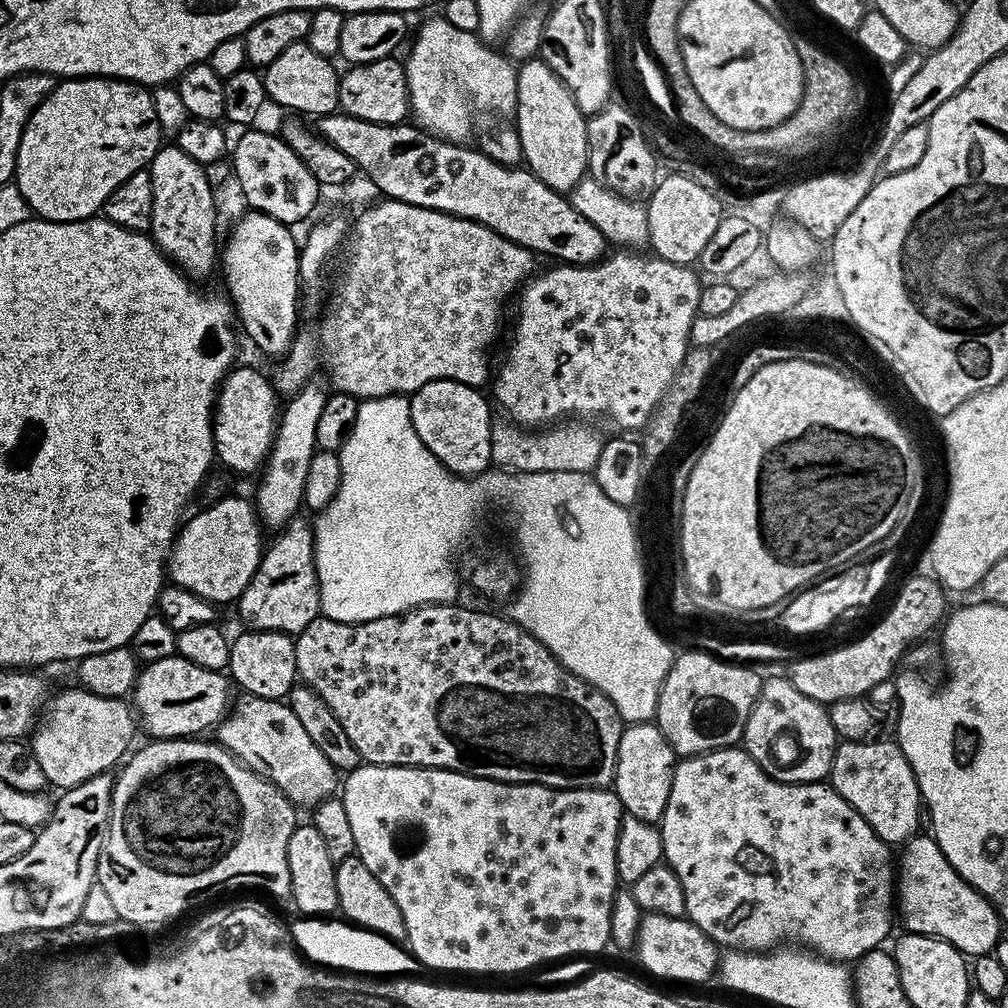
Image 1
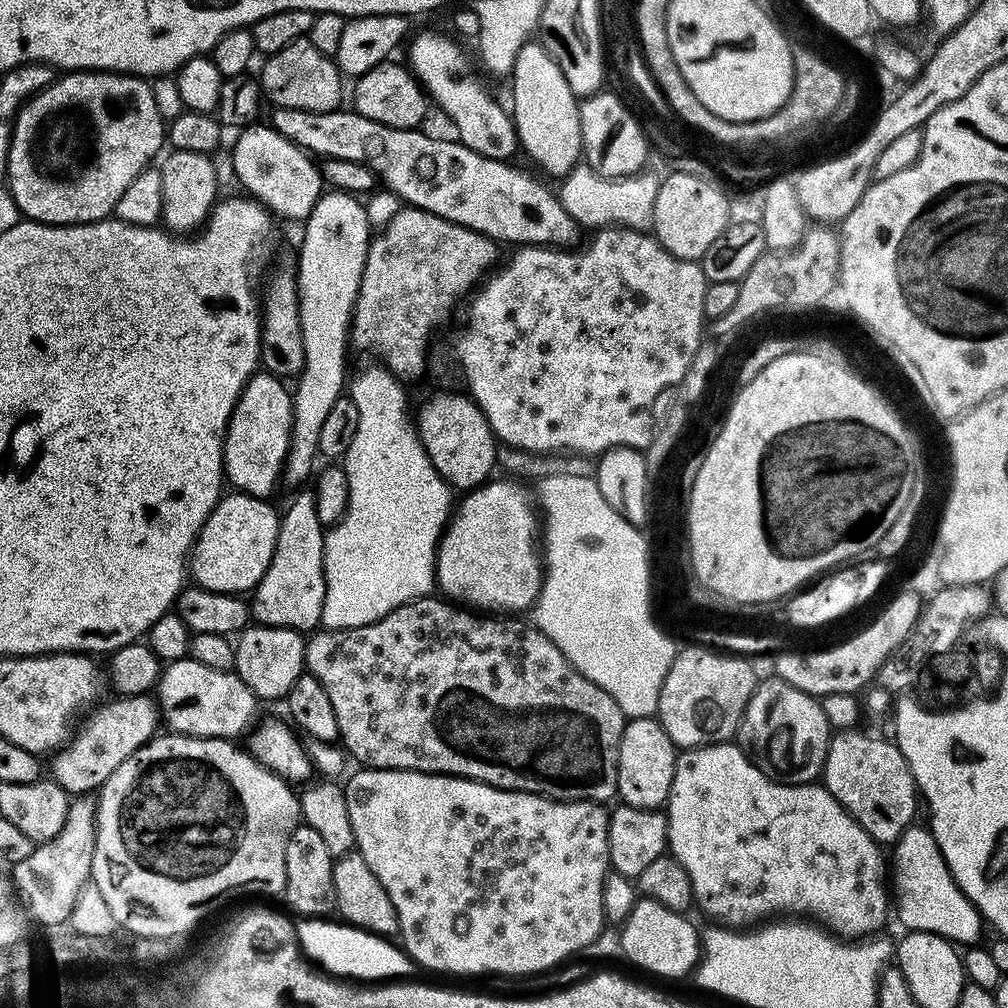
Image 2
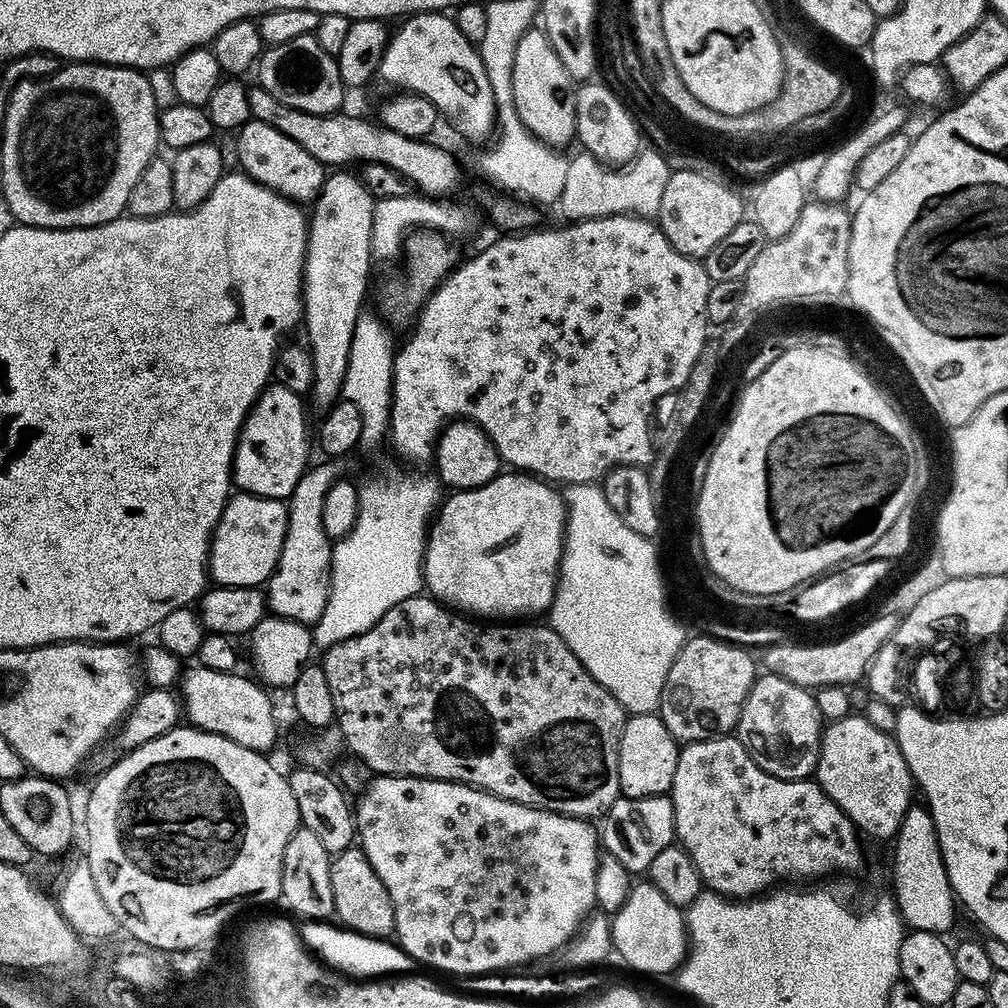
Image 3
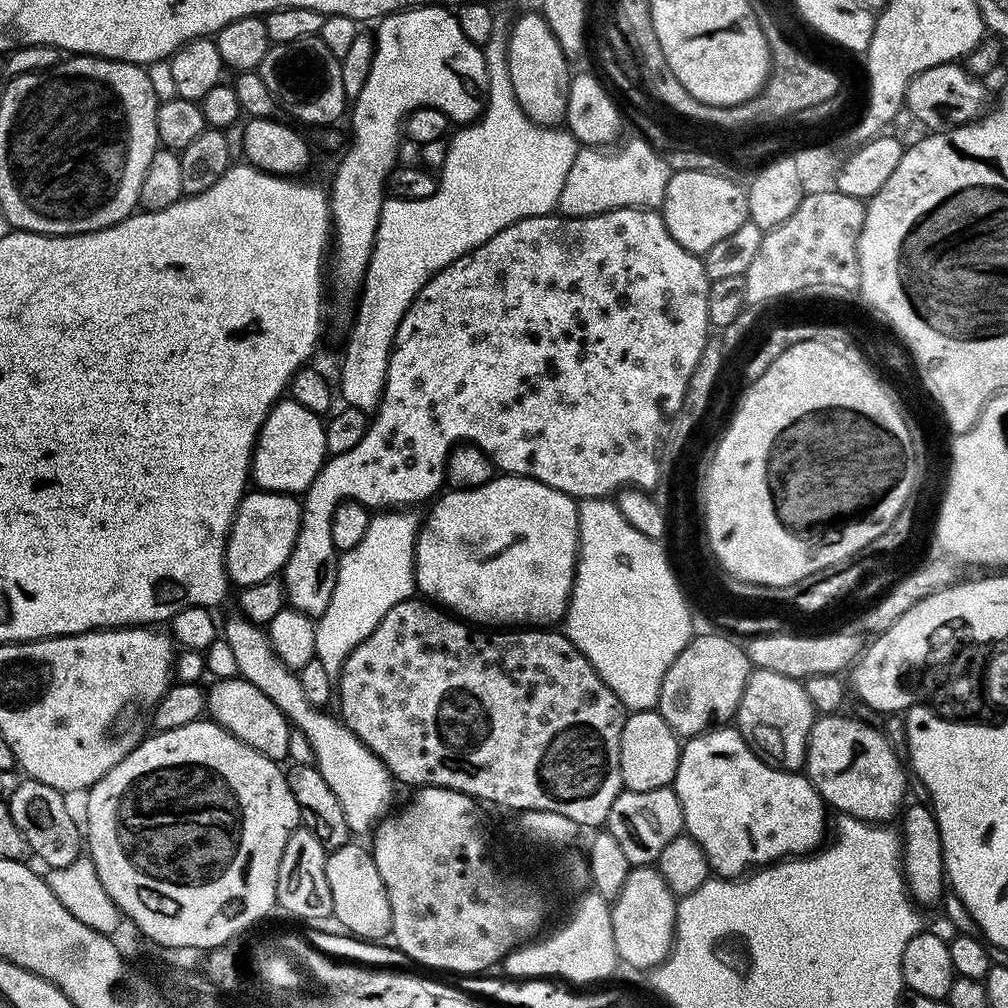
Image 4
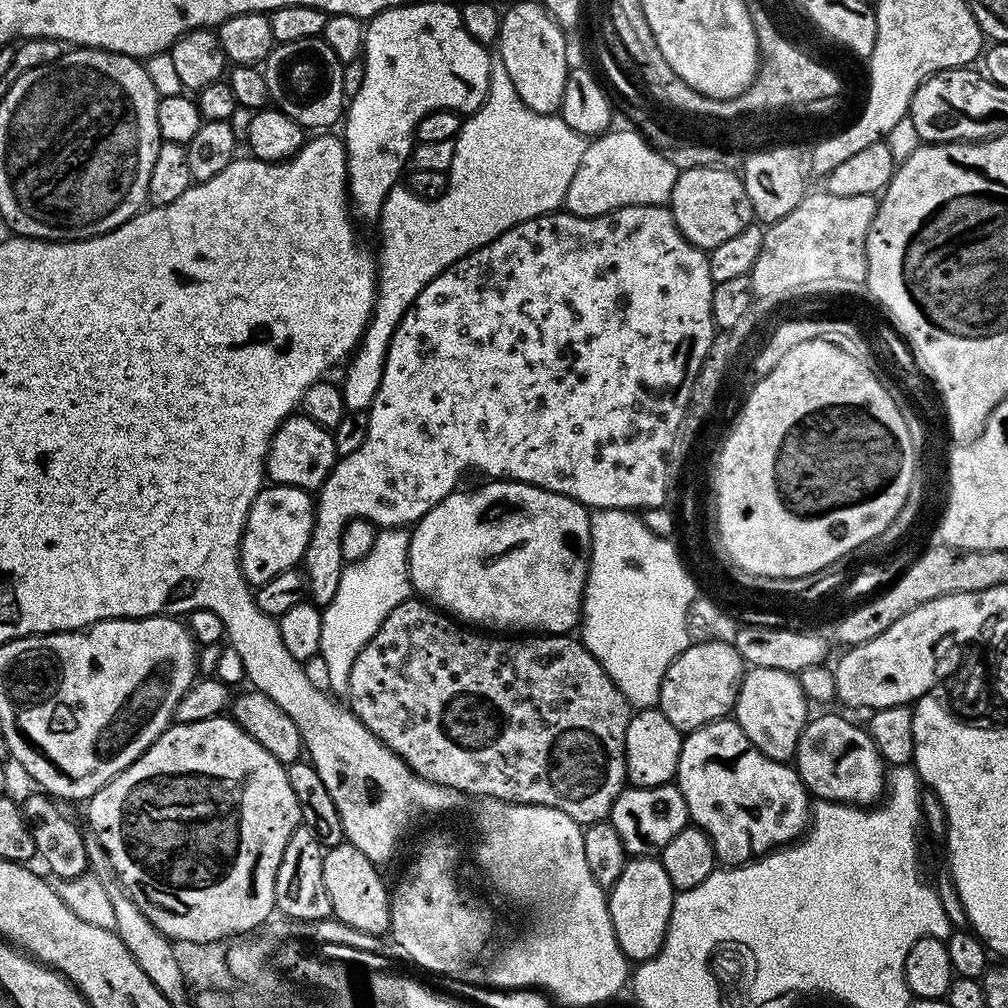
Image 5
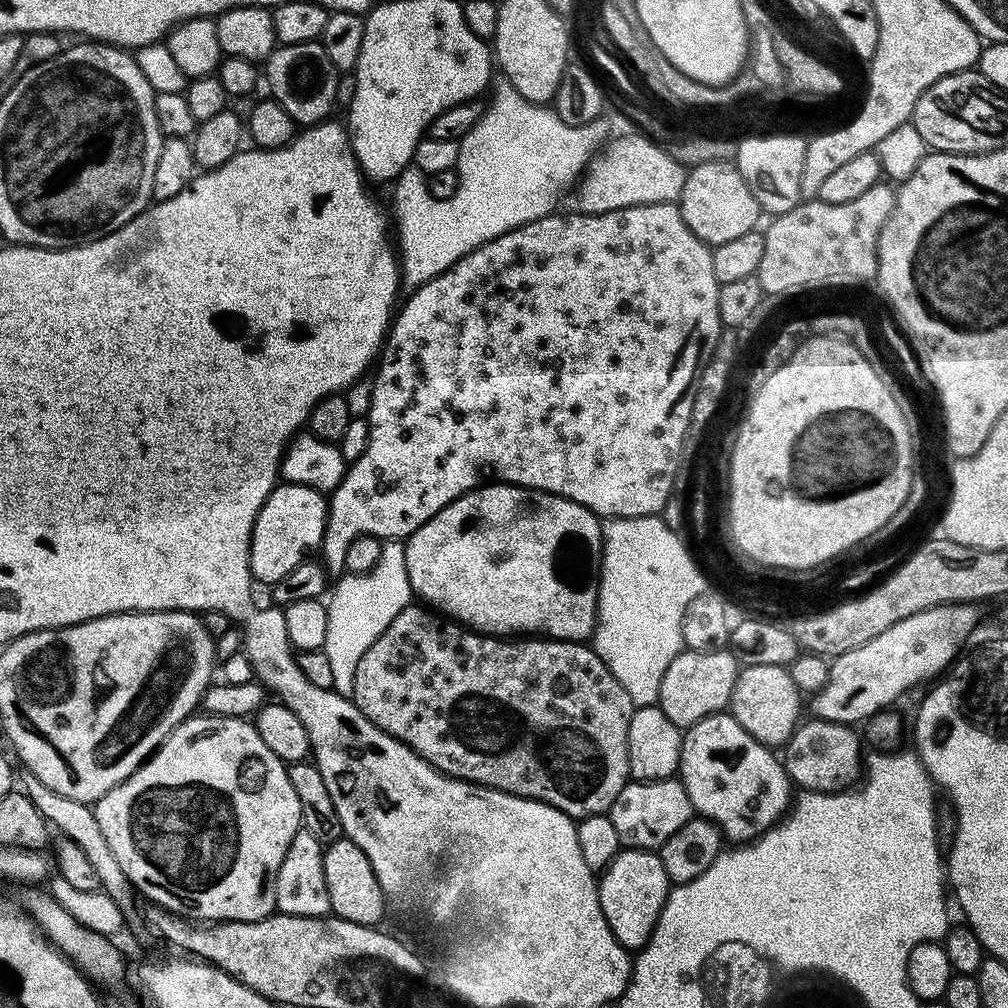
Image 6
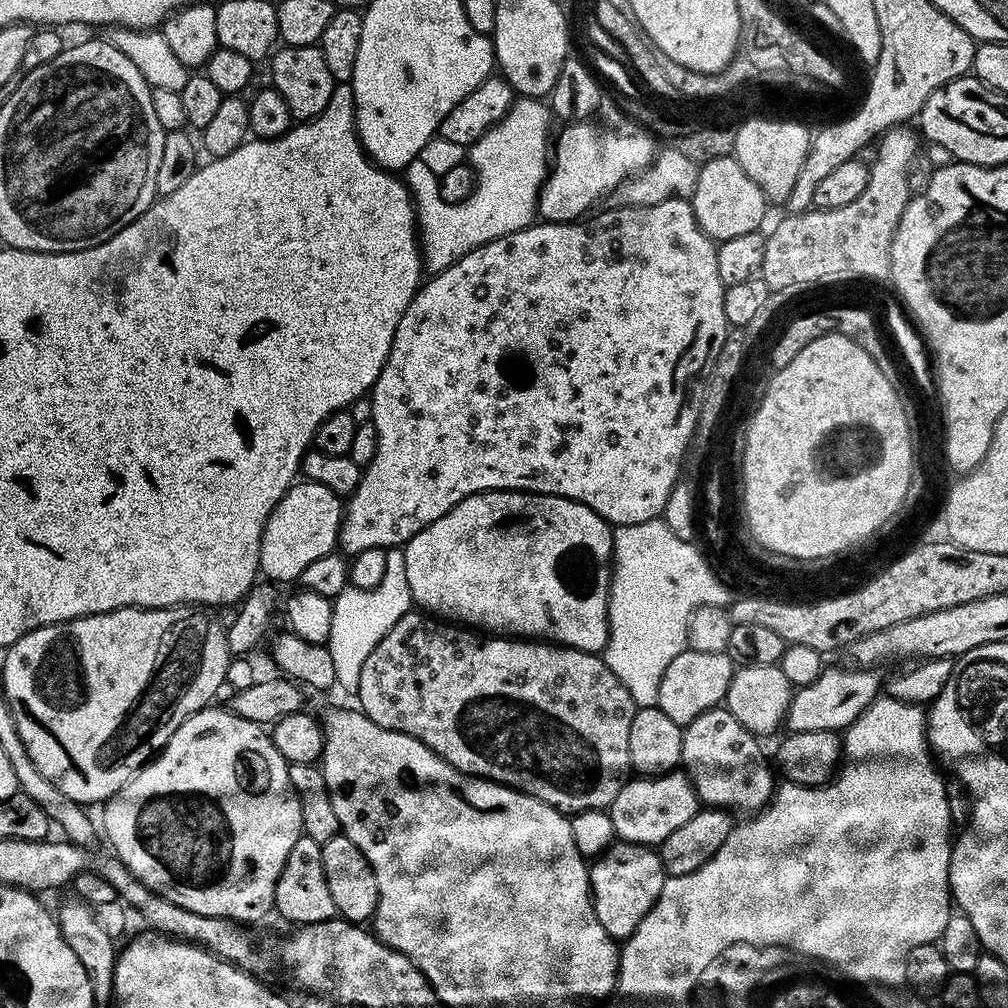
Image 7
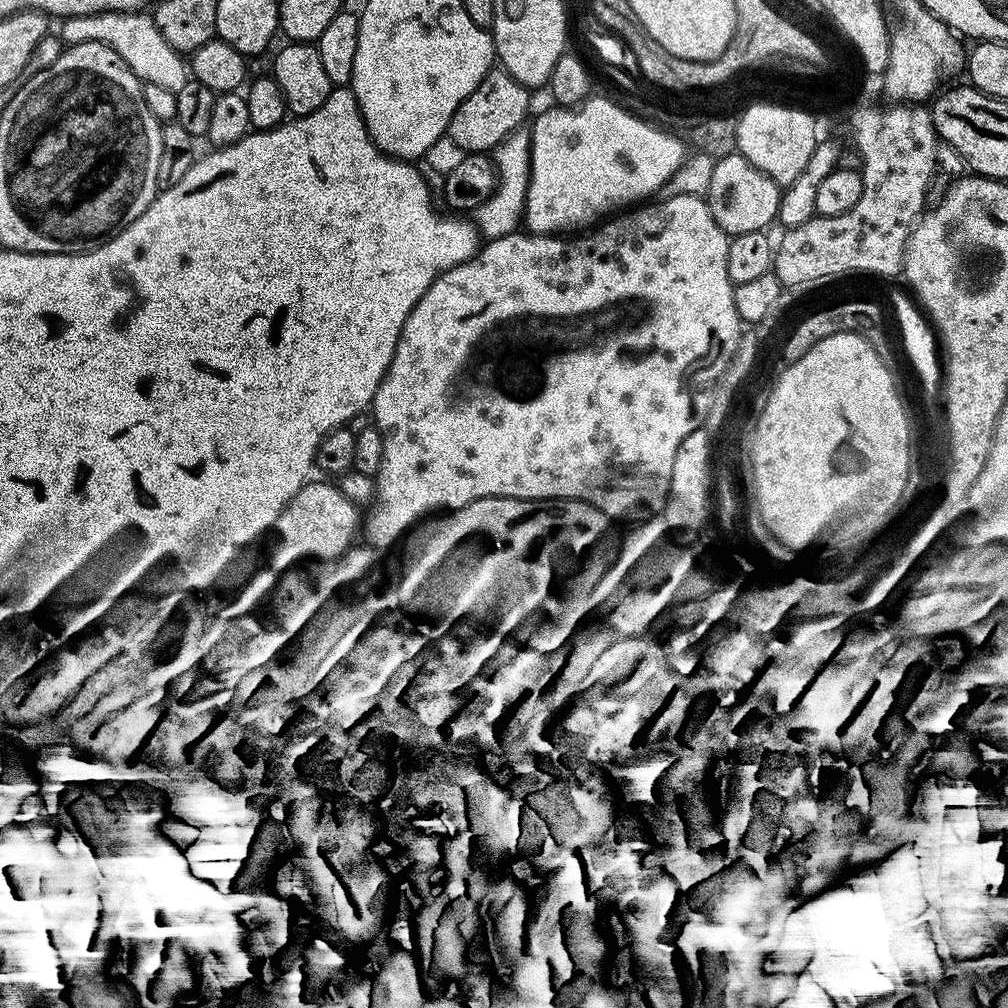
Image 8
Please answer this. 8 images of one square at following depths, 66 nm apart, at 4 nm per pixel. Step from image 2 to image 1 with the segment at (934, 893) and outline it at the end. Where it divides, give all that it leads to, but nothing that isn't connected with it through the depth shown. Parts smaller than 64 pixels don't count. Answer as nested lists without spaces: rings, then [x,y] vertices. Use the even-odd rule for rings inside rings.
[[[931,835],[913,836],[902,851],[898,856],[898,916],[904,919],[903,927],[950,942],[968,958],[989,955],[1002,937],[1002,921],[994,905],[950,866]]]

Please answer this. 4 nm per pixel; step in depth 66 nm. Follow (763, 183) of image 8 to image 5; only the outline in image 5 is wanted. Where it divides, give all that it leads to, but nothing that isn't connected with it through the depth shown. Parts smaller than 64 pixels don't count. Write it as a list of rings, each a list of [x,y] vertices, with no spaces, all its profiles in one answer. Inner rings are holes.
[[[710,168],[686,169],[674,182],[670,211],[678,230],[695,246],[711,250],[714,246],[734,238],[754,217],[750,198],[744,189],[744,181],[737,173]]]

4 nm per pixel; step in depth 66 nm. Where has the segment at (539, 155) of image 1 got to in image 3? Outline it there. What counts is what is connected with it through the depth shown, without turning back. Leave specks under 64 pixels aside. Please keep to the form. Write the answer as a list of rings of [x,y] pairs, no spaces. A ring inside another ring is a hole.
[[[543,30],[528,31],[518,42],[518,50],[514,50],[512,93],[518,118],[522,118],[528,132],[537,136],[544,144],[564,146],[560,144],[573,143],[576,134],[576,88],[572,75],[566,70],[566,66],[562,66],[562,58],[554,54],[554,46],[550,46]]]

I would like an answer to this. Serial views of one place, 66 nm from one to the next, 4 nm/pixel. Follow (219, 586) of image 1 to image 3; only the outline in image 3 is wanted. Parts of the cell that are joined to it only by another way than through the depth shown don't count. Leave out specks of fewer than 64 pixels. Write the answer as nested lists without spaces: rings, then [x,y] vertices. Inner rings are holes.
[[[241,491],[229,495],[228,505],[218,518],[212,543],[208,546],[206,567],[211,579],[219,586],[261,587],[276,569],[287,525],[288,505],[285,501]]]

